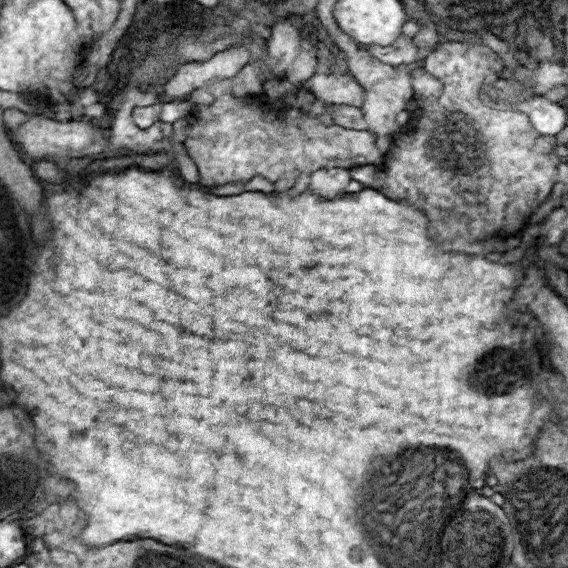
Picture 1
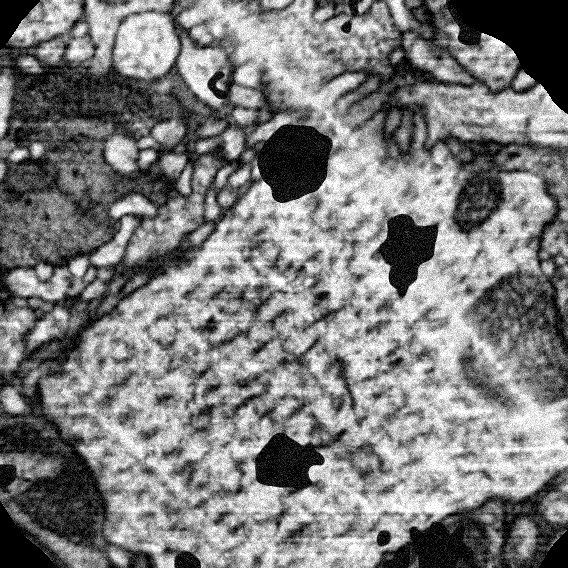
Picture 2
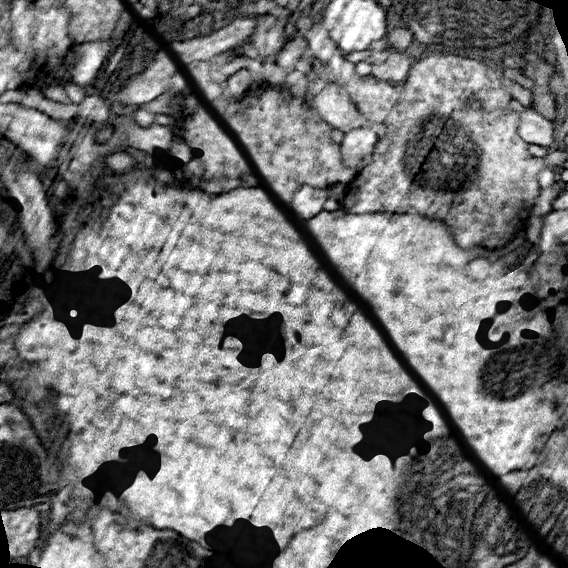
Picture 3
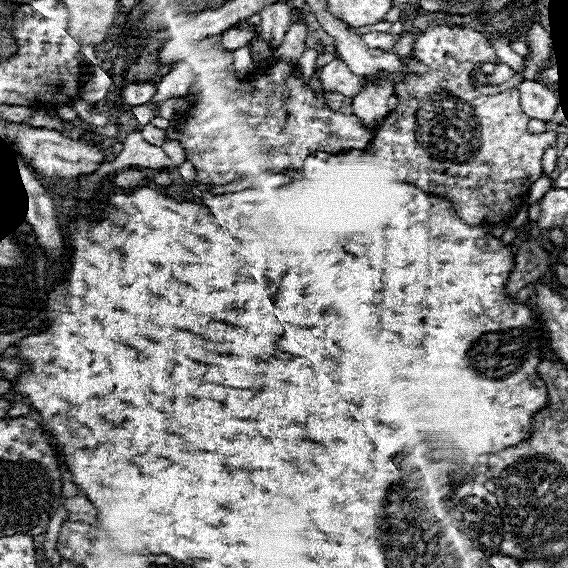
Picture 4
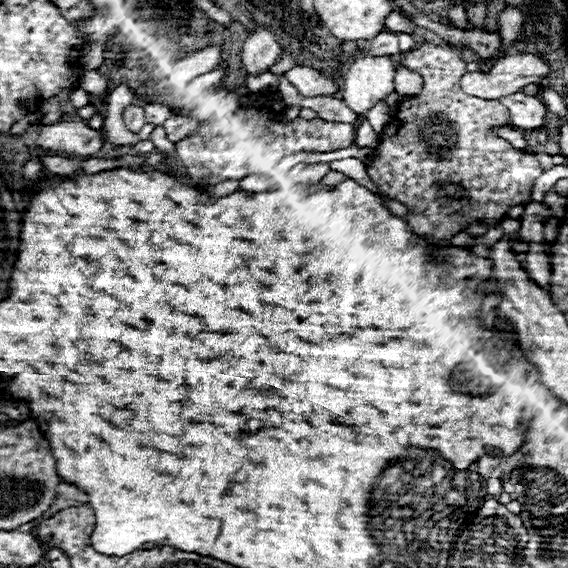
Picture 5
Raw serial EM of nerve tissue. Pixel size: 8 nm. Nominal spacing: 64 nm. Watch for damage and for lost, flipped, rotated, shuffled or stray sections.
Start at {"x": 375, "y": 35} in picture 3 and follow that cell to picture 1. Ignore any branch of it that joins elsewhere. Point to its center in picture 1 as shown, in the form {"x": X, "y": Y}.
{"x": 370, "y": 15}

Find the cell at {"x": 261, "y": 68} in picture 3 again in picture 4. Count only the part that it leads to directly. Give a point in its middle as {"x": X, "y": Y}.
{"x": 232, "y": 40}

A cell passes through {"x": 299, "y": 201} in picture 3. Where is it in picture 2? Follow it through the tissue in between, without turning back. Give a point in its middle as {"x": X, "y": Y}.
{"x": 227, "y": 197}

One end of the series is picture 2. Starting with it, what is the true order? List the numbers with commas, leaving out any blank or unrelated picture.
2, 5, 1, 4, 3

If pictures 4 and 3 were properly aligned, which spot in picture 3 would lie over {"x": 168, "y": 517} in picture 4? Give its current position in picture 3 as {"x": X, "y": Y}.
{"x": 172, "y": 492}

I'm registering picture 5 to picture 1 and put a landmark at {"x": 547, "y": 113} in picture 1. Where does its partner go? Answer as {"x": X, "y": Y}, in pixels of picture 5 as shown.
{"x": 529, "y": 105}

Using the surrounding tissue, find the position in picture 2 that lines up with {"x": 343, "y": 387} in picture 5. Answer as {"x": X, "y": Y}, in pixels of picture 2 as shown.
{"x": 411, "y": 306}

